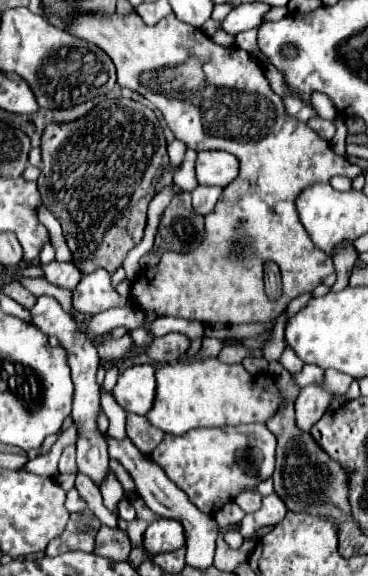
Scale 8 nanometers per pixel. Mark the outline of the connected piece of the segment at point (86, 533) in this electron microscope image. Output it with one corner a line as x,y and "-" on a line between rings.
90,509
72,513
62,535
56,537
54,541
50,541
50,545
46,547
44,553
50,557
60,555
64,551
92,553
94,537
96,537
98,529
100,529
100,521
98,521
98,517
94,517
94,513
90,513

